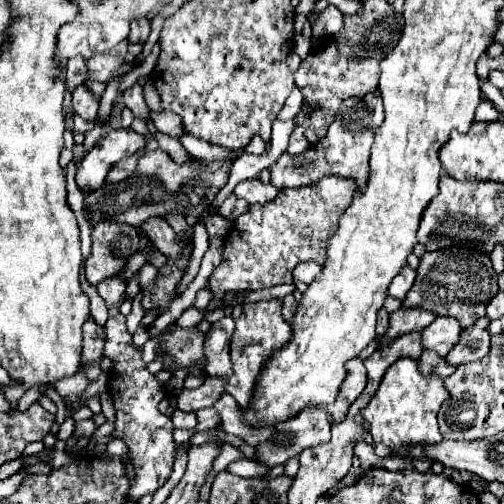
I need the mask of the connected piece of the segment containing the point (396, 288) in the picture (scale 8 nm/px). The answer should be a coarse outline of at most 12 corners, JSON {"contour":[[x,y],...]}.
{"contour":[[402,267],[388,287],[388,295],[406,299],[416,271]]}

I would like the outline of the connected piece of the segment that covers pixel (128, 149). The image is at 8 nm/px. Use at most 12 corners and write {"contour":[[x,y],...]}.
{"contour":[[132,129],[108,131],[80,161],[82,189],[104,185],[110,167],[146,147]]}

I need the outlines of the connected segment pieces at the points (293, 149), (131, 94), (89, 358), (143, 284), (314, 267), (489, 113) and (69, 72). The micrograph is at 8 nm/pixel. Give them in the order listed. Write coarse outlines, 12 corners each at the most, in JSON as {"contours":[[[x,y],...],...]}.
{"contours":[[[306,121],[290,137],[290,155],[298,155],[310,147],[304,137]],[[142,85],[124,91],[124,105],[134,117],[148,119]],[[94,319],[82,325],[82,363],[104,351],[104,327]],[[142,265],[138,271],[138,285],[146,289],[154,285],[158,269],[154,265]],[[301,262],[293,278],[309,285],[318,277],[322,266]],[[482,101],[476,121],[496,121],[498,111],[490,101]],[[84,59],[65,63],[66,87],[72,91],[88,77]]]}

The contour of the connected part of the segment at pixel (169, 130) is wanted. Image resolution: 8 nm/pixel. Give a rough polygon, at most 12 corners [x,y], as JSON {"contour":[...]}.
{"contour":[[150,111],[154,127],[180,137],[182,121],[172,111]]}

